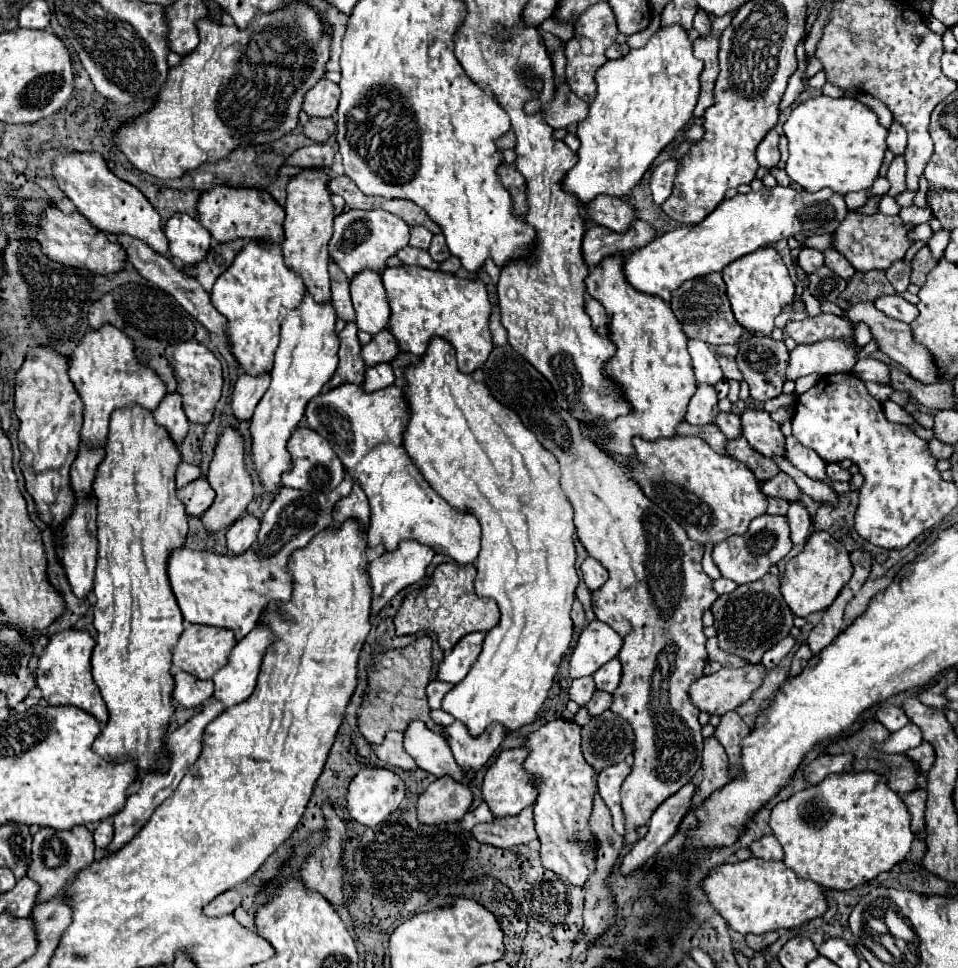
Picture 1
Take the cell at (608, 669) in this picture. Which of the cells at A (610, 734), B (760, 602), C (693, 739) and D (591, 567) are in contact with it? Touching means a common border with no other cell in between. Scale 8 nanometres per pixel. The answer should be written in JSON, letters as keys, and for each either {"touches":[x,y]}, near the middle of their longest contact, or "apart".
{"A":"apart","B":"apart","C":{"touches":[620,675]},"D":"apart"}

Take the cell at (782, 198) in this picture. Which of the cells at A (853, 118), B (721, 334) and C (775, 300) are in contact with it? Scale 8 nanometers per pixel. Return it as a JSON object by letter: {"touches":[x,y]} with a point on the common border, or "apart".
{"A":{"touches":[822,189]},"B":{"touches":[691,279]},"C":{"touches":[745,255]}}

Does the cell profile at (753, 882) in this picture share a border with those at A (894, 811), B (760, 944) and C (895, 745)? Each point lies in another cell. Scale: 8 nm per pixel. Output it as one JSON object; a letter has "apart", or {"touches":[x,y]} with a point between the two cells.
{"A":{"touches":[802,879]},"B":{"touches":[763,933]},"C":"apart"}

